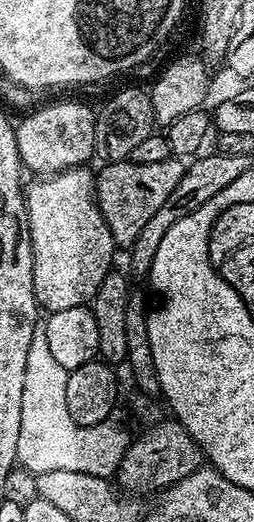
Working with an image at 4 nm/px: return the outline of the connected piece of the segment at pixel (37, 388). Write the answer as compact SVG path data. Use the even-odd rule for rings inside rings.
M37 328L28 345L26 376L23 379L22 422L19 424L16 450L18 464L35 475L66 469L110 478L116 474L125 456L131 435L116 419L108 419L91 427L75 425L65 404L68 376L69 371L63 369L63 365L52 356L44 328Z

